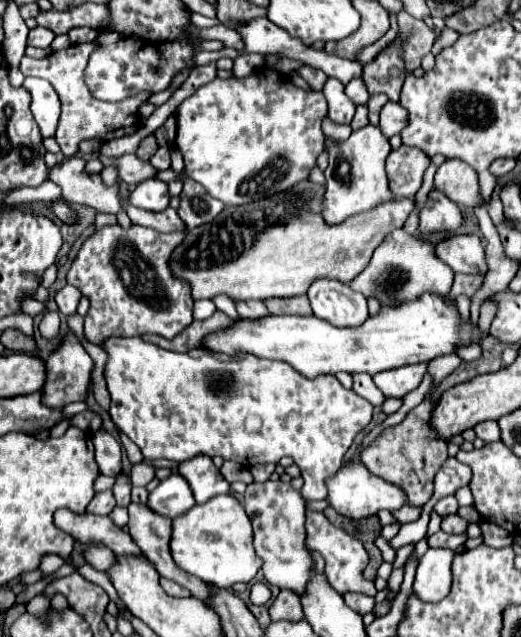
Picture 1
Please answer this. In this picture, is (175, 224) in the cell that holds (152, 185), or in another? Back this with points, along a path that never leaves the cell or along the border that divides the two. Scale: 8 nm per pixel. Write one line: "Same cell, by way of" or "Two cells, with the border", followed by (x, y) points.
Two cells, with the border (126, 202), (132, 203), (132, 205), (136, 206), (137, 208), (153, 212), (162, 212), (163, 210), (166, 210), (168, 207), (170, 207)

